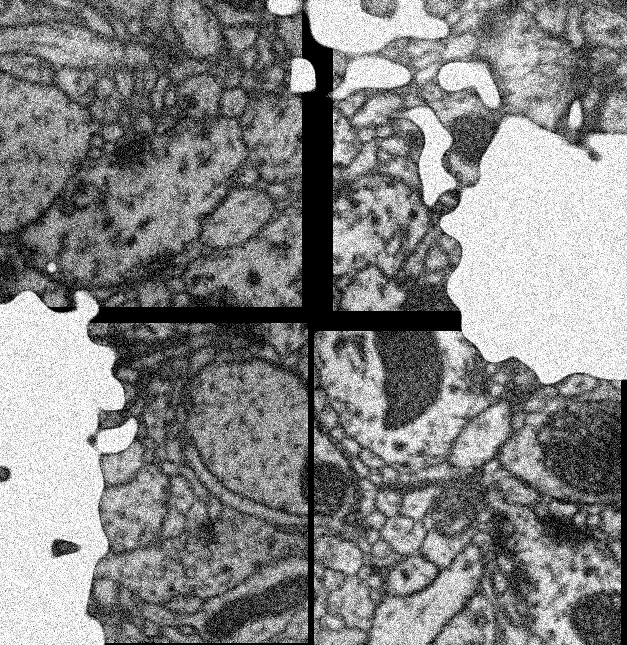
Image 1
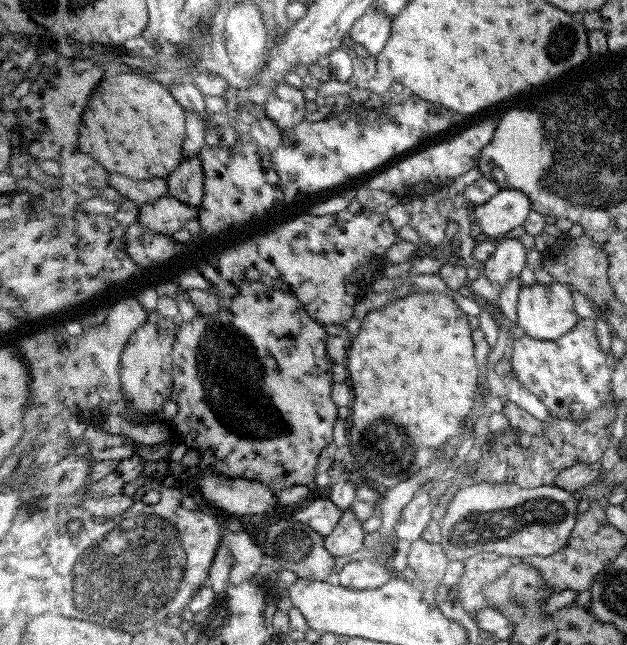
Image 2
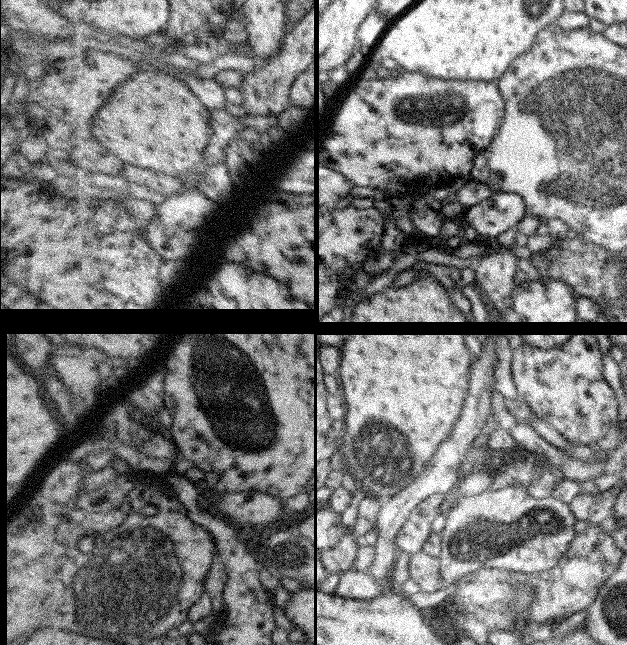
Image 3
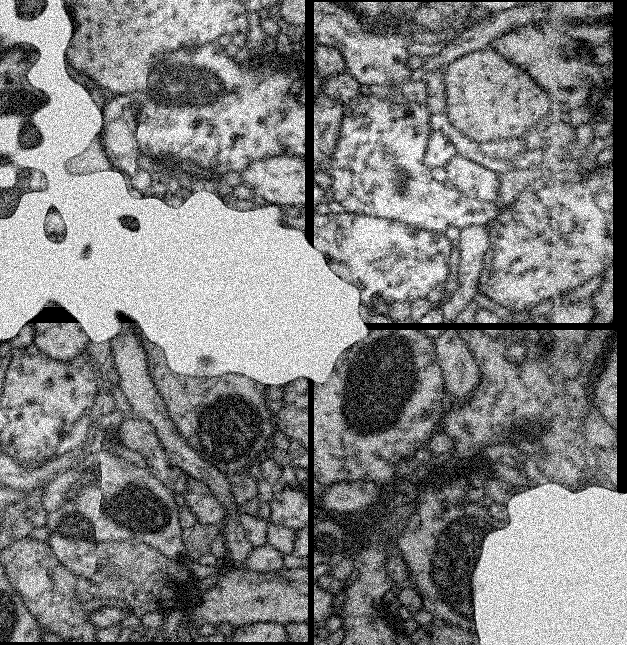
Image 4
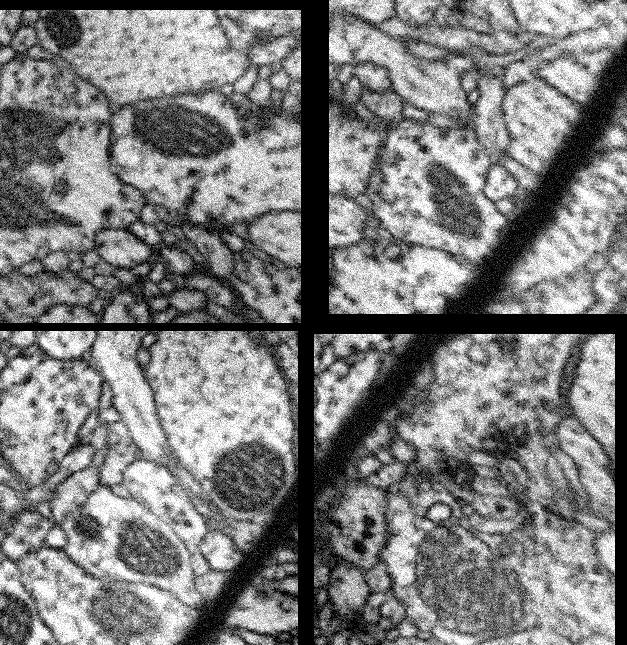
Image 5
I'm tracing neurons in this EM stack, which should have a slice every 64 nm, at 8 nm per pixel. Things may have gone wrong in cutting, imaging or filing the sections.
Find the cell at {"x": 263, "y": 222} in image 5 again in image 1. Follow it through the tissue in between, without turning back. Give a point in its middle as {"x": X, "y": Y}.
{"x": 241, "y": 215}

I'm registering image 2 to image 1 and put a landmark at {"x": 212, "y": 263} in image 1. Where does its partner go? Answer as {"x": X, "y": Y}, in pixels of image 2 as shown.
{"x": 353, "y": 219}

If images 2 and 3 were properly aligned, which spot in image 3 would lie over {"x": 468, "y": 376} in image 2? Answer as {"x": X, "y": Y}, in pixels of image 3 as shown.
{"x": 461, "y": 385}

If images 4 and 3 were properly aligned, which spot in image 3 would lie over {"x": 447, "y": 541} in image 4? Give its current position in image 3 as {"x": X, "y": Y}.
{"x": 162, "y": 549}

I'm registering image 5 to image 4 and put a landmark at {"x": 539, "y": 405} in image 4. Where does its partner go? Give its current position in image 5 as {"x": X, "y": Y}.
{"x": 509, "y": 410}

